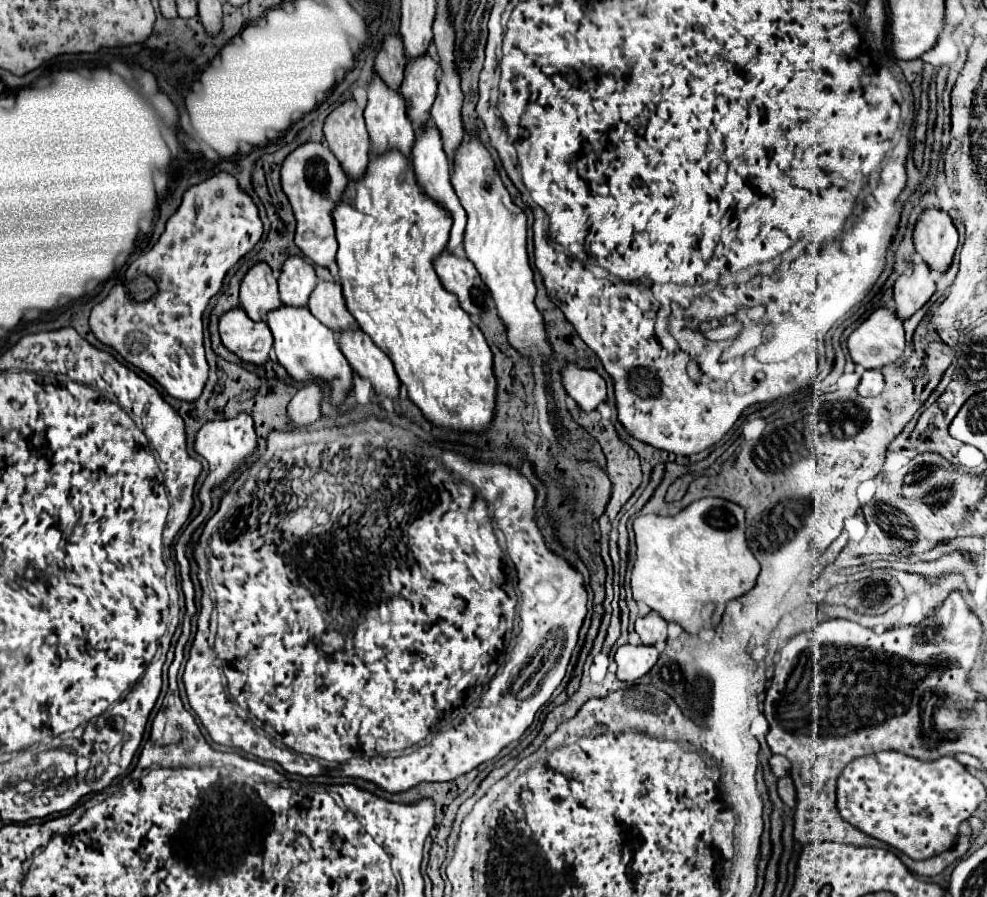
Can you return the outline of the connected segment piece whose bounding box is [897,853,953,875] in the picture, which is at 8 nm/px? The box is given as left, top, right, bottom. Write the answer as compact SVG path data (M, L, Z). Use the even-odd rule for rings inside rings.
M897 853L901 857L901 861L913 871L913 873L921 873L921 875L935 875L935 873L941 873L947 865L951 865L953 861L943 861L943 855L937 855L937 857L931 857L927 861L915 861L915 859L909 859L907 855L903 853Z

